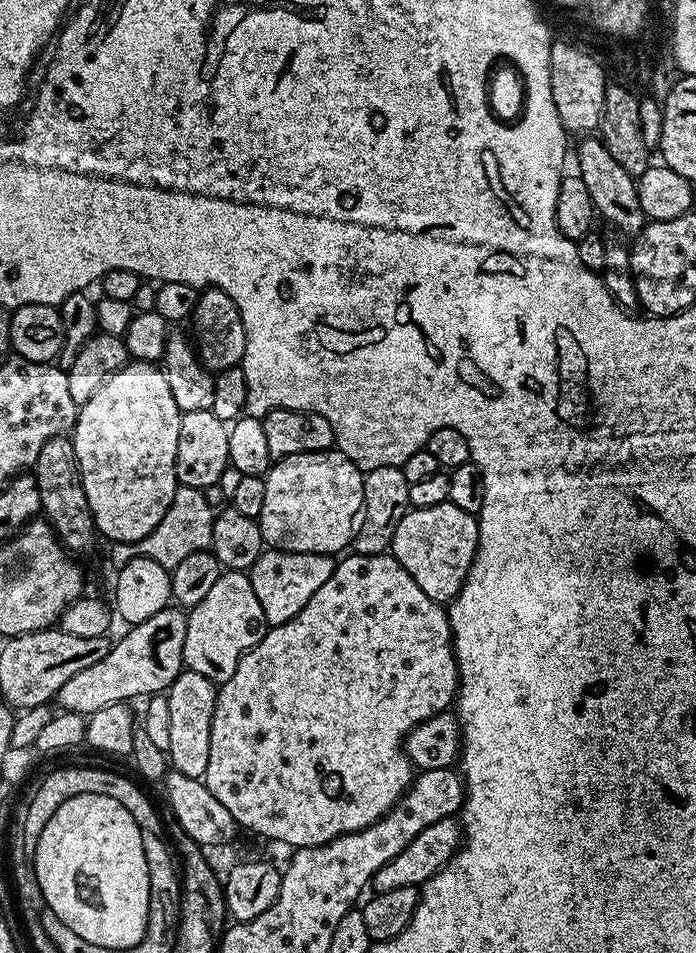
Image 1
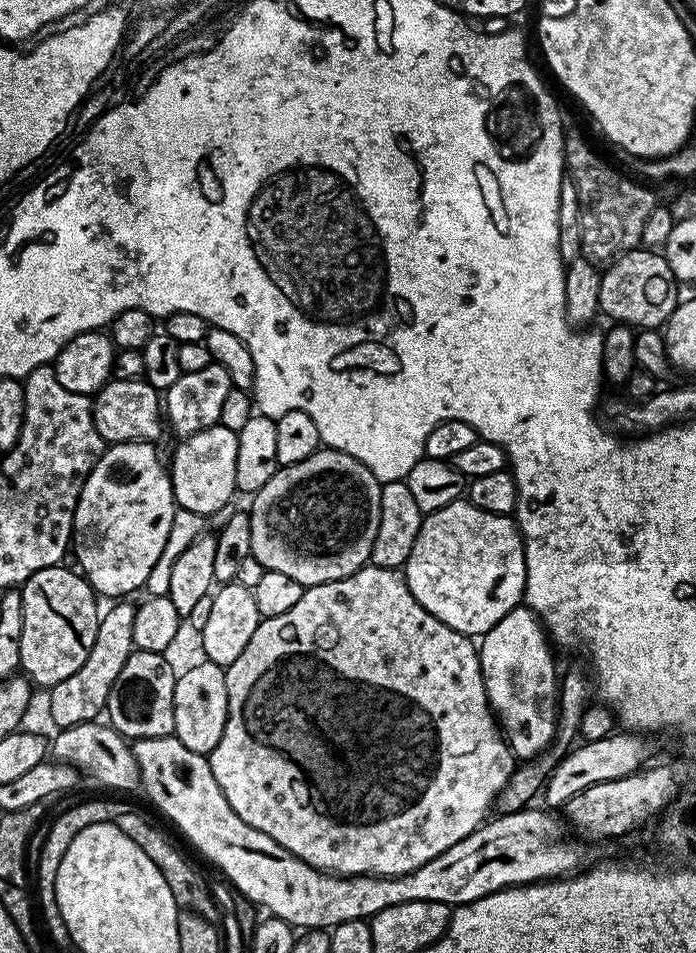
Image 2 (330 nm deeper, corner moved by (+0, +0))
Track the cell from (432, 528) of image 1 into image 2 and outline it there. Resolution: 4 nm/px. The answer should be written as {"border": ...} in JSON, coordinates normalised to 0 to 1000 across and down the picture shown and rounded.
{"border":[[[667,523],[652,525],[611,540],[578,603],[589,623],[595,623],[599,632],[624,644],[629,653],[674,669],[694,669],[711,655],[727,648],[727,644],[733,644],[733,640],[749,637],[756,615],[753,566],[736,541],[687,535],[687,531],[674,529]]]}

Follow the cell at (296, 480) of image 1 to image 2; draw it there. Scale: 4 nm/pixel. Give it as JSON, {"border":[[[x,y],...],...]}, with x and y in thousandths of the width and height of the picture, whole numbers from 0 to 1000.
{"border":[[[473,469],[445,476],[445,481],[434,485],[422,485],[422,489],[398,491],[394,502],[361,522],[356,542],[362,583],[371,586],[384,599],[412,602],[438,618],[509,602],[534,586],[537,560],[543,560],[547,511],[546,504],[537,502],[514,481],[503,481],[503,476]]]}

